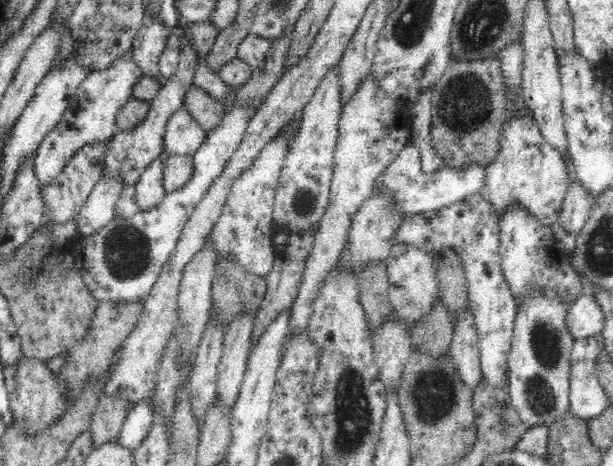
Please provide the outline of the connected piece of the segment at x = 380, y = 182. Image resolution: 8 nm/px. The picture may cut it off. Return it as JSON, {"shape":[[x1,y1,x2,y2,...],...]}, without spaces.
{"shape":[[405,145,391,164,376,178,374,187,388,193,394,201,394,207,402,212,402,218,411,214,430,213,444,208,453,202,464,200,468,195,480,193,484,186,486,169,480,163,472,163,463,169,444,168,426,174,419,164,419,148]]}

